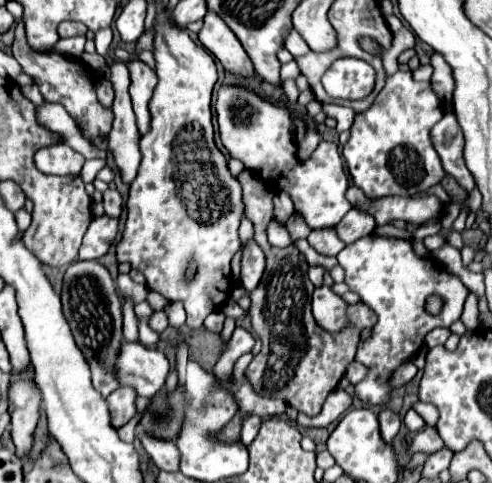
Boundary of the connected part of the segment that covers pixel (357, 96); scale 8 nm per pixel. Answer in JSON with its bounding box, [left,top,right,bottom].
[323,57,375,100]

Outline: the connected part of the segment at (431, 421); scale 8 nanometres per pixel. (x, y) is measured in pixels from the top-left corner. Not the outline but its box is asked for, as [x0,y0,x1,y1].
[413,402,439,427]

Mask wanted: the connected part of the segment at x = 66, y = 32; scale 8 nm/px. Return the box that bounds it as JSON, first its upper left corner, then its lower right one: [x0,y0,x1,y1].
[61,21,87,37]

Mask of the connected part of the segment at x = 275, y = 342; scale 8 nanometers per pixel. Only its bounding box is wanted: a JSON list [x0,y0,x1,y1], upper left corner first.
[237,169,377,415]

